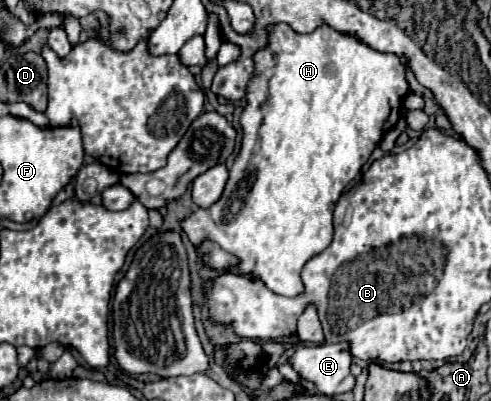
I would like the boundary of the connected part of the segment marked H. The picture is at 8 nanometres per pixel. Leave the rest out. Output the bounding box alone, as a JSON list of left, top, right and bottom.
[181,23,409,297]

